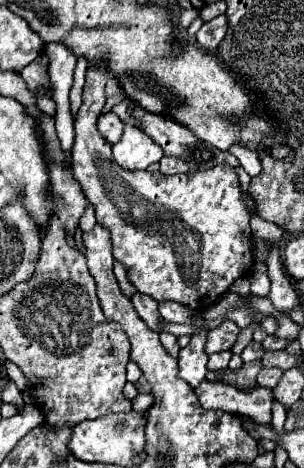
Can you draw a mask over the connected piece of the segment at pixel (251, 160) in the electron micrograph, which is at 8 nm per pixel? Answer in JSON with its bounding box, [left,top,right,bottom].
[230,145,262,177]

